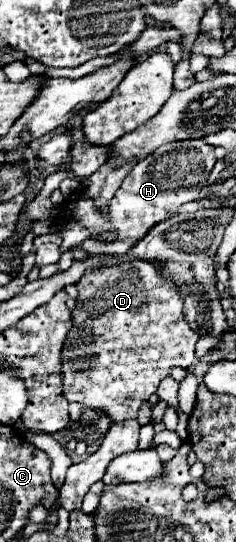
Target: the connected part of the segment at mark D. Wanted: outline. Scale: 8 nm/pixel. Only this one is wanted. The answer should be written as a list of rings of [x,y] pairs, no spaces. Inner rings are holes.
[[[126,259],[118,265],[112,265],[112,263],[102,263],[102,267],[94,267],[90,271],[86,271],[86,275],[82,277],[82,281],[78,283],[78,301],[76,301],[76,309],[72,311],[72,319],[74,319],[74,327],[72,331],[68,333],[66,337],[66,343],[64,343],[64,349],[62,349],[62,373],[64,373],[64,397],[70,401],[70,403],[82,403],[82,405],[90,405],[90,407],[96,407],[96,409],[102,409],[108,417],[112,417],[114,423],[120,423],[120,421],[126,421],[126,419],[136,419],[138,417],[138,409],[144,401],[150,399],[152,393],[156,393],[158,385],[162,379],[170,377],[170,371],[174,367],[190,367],[194,363],[198,363],[194,351],[196,351],[196,341],[198,341],[198,335],[190,329],[190,325],[186,323],[184,315],[182,315],[182,295],[180,295],[180,287],[174,285],[174,281],[166,281],[160,271],[152,265],[152,263],[146,263],[146,261],[138,261],[138,259]]]

